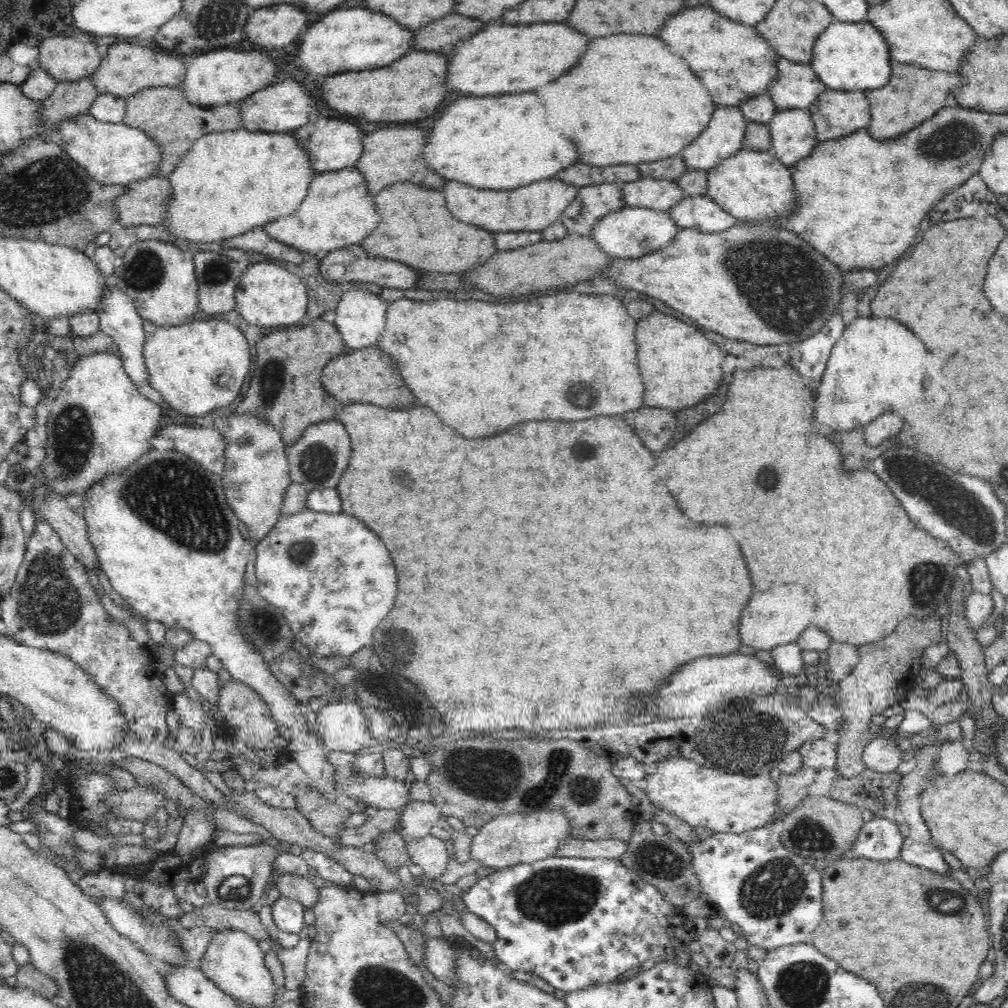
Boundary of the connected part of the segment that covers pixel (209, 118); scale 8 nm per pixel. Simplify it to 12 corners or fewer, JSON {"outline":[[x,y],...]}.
{"outline":[[181,87],[141,90],[123,123],[154,141],[169,178],[195,140],[240,128],[239,105],[186,106]]}

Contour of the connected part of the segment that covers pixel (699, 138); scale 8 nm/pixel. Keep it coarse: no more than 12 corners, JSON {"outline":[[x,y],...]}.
{"outline":[[716,105],[707,125],[679,152],[707,171],[742,149],[747,120]]}

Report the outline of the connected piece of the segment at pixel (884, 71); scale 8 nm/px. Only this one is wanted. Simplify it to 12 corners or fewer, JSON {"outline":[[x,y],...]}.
{"outline":[[866,21],[830,23],[810,66],[830,90],[880,89],[886,41]]}

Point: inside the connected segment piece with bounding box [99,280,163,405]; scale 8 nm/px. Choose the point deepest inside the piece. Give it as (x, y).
(119, 319)

